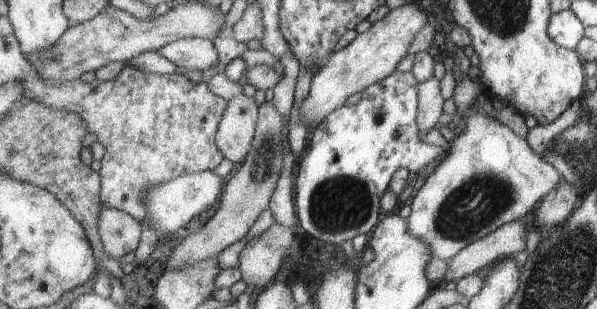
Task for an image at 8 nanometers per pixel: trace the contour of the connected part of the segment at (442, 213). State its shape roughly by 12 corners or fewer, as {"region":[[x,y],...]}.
{"region":[[472,102],[408,229],[451,260],[562,173]]}

